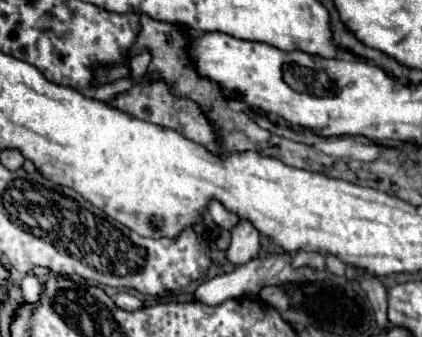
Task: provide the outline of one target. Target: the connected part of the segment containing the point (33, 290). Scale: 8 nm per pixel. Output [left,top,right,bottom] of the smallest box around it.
[20,273,42,305]

